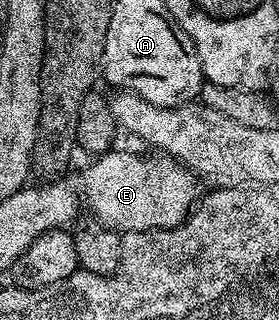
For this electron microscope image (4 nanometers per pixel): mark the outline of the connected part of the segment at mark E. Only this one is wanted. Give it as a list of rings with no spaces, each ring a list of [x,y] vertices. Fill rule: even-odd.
[[[118,149],[97,155],[78,182],[86,193],[87,204],[94,209],[93,217],[109,230],[122,234],[133,230],[167,230],[184,222],[200,198],[198,175],[169,156],[145,158]]]

